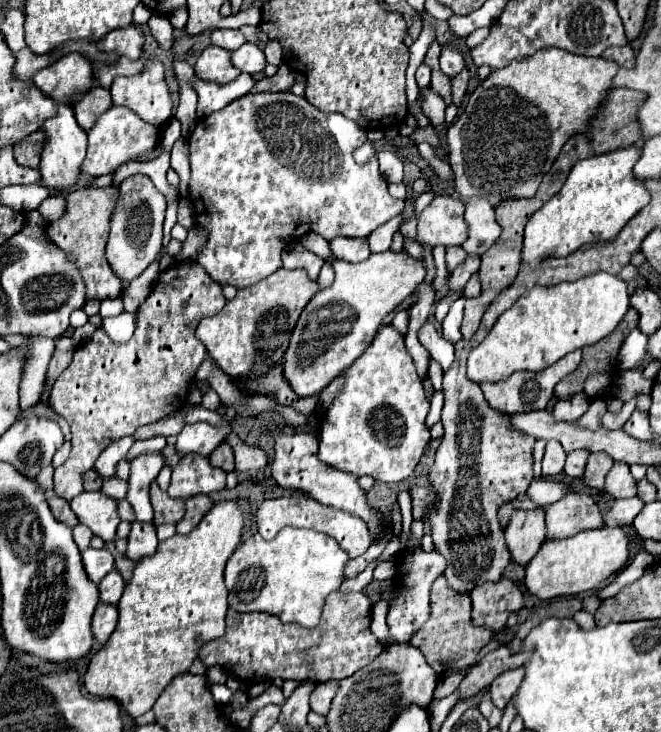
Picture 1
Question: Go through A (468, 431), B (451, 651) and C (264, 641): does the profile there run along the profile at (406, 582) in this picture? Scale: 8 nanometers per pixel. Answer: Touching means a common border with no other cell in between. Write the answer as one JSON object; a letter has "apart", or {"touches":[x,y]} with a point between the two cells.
{"A":{"touches":[445,560]},"B":{"touches":[430,608]},"C":{"touches":[380,644]}}

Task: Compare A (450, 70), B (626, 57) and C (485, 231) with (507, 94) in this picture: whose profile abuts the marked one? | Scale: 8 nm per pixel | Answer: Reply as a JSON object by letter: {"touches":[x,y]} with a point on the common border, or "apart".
{"A":"apart","B":{"touches":[611,60]},"C":{"touches":[485,198]}}

